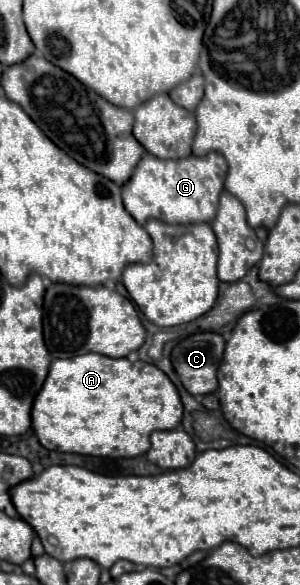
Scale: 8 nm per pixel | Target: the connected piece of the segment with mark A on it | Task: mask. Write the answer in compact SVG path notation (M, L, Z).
M82 354L76 358L66 358L66 360L54 360L48 372L48 378L40 390L40 394L34 400L34 408L32 408L32 428L40 440L40 444L48 450L60 450L60 452L76 452L76 454L84 454L84 456L100 456L100 458L134 458L144 454L150 448L150 434L156 430L174 430L184 414L184 406L180 400L180 394L176 390L176 386L170 382L170 378L154 364L136 360L130 362L128 358L108 358L104 354Z

